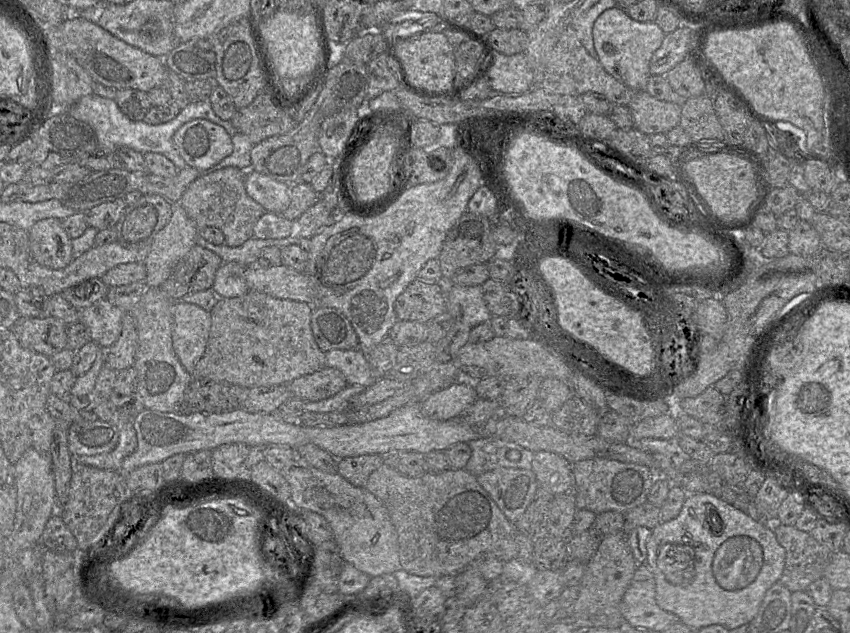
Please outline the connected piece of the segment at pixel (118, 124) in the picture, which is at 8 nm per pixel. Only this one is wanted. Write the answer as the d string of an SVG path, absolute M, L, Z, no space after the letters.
M93 93L80 98L68 109L68 113L71 117L92 127L96 134L99 153L112 154L119 147L128 147L143 155L148 152L159 153L167 157L178 170L185 168L187 165L174 145L173 136L183 124L194 119L205 119L223 127L230 136L238 133L230 121L222 120L214 113L209 101L184 104L174 119L158 125L147 124L144 120L132 121L122 113L115 100Z

